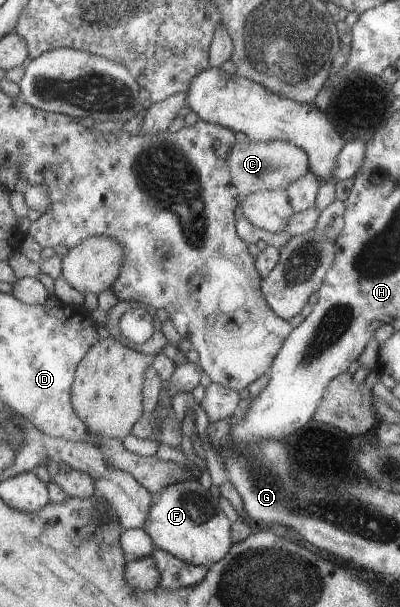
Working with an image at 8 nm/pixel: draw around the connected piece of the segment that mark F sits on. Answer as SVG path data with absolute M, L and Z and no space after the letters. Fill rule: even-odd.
M192 478L189 480L176 481L172 485L167 485L152 499L147 522L143 527L144 532L153 543L153 547L161 549L163 552L182 560L183 562L199 565L208 569L212 564L221 560L233 546L231 540L232 524L219 508L218 499L209 494L199 482Z

